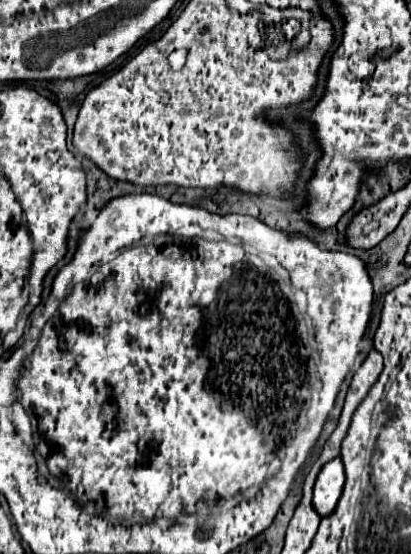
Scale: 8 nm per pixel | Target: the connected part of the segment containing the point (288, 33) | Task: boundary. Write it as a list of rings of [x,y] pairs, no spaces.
[[[289,18],[289,20],[283,20],[283,22],[281,22],[281,28],[283,28],[283,36],[285,36],[285,40],[287,40],[287,42],[293,42],[293,40],[299,36],[301,24],[299,24],[297,20]]]

